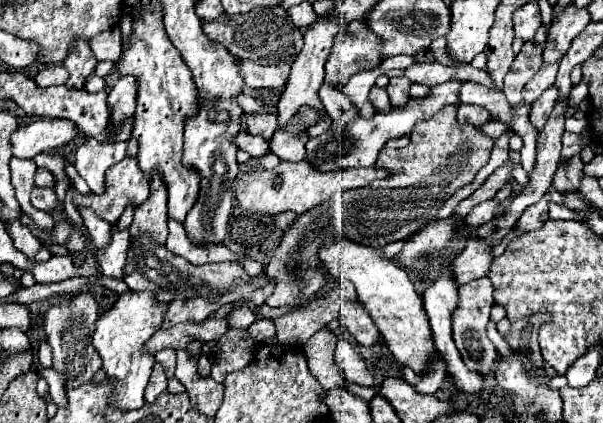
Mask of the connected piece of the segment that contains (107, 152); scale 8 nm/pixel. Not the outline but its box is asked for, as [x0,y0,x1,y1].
[74,138,126,194]

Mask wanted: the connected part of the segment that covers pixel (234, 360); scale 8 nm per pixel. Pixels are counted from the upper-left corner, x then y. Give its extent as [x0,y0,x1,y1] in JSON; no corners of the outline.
[212,330,256,382]

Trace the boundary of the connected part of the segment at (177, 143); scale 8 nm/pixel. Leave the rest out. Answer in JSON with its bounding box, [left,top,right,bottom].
[116,2,200,222]

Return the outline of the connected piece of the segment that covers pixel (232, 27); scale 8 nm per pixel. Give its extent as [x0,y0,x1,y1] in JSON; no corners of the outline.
[204,8,302,66]

